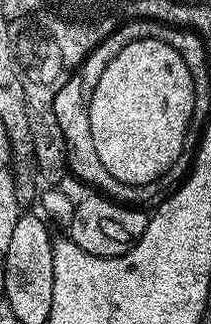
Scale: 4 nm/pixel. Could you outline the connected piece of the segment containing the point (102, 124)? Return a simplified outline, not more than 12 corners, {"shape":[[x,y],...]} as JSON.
{"shape":[[133,39],[88,96],[104,168],[147,185],[182,157],[195,85]]}

